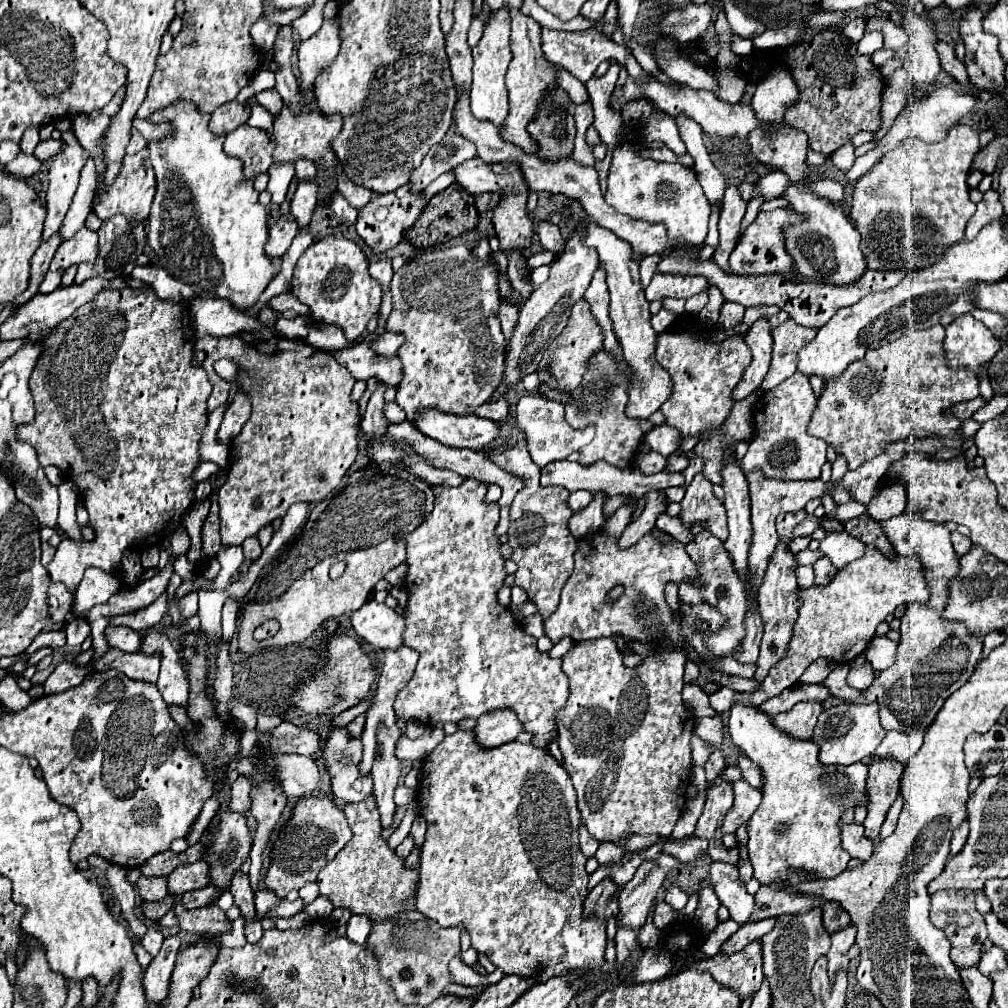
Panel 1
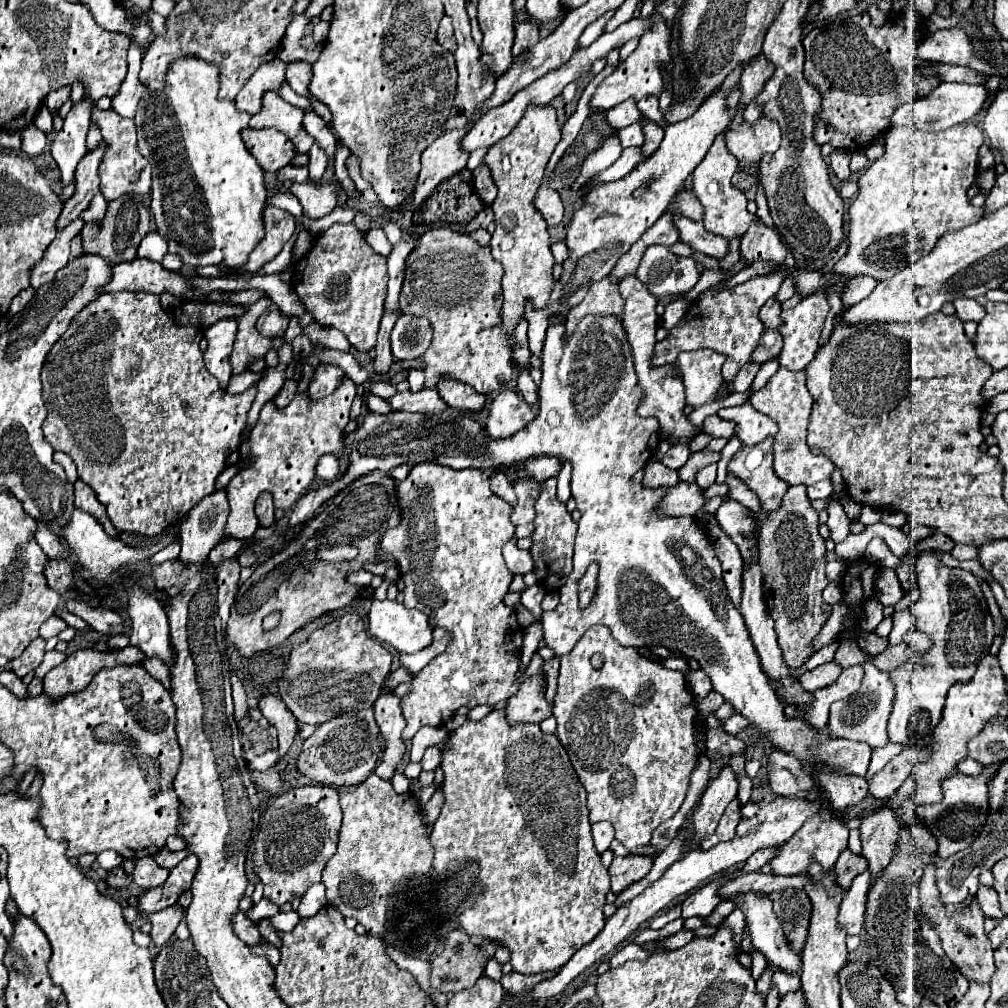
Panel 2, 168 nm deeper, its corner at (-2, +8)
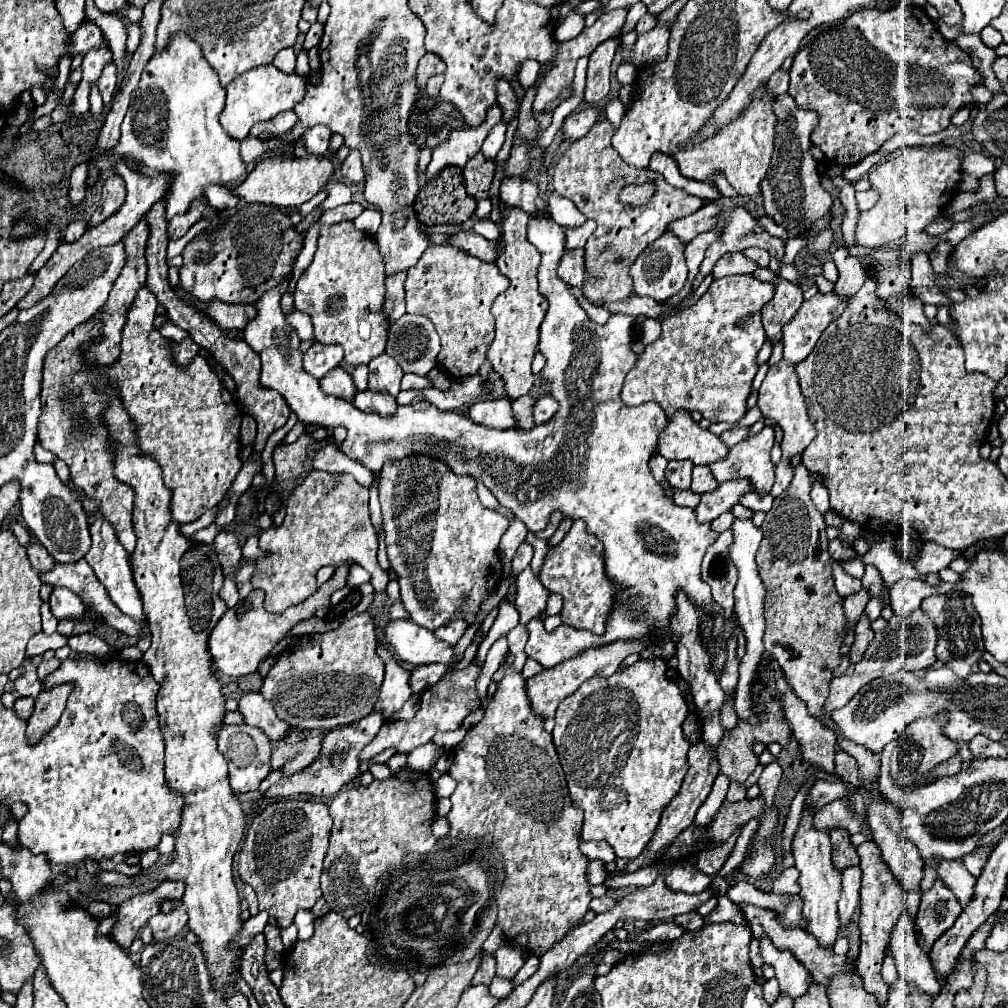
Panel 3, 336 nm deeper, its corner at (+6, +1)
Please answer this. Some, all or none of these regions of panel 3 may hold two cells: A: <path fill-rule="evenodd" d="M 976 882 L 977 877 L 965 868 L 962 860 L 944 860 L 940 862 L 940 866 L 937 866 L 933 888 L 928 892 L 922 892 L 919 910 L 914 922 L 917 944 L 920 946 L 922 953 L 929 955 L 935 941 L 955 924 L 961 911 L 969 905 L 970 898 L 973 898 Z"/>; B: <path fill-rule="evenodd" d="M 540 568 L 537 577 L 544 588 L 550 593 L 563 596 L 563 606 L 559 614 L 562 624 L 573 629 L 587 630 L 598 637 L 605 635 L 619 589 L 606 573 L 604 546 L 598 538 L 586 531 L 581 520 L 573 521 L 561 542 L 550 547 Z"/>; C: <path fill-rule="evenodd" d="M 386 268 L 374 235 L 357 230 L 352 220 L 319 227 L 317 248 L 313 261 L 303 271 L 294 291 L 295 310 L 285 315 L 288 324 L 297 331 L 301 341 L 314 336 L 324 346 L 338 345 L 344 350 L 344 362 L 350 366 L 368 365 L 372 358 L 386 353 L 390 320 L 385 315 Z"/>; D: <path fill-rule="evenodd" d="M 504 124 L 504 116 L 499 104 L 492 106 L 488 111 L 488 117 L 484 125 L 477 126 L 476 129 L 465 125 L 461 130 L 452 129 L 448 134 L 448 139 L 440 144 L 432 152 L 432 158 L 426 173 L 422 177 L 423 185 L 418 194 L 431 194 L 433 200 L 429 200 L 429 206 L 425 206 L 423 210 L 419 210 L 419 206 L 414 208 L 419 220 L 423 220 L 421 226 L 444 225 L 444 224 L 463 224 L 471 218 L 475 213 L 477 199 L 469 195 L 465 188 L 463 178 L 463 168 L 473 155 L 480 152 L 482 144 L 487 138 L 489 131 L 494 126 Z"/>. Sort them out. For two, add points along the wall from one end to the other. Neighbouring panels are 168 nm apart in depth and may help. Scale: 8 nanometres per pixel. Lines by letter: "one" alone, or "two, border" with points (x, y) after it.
A: two, border (936, 880), (938, 879), (948, 888), (963, 907)
B: one
C: two, border (295, 309), (299, 309), (310, 318), (314, 335)
D: two, border (462, 168), (455, 165), (446, 166), (423, 182)

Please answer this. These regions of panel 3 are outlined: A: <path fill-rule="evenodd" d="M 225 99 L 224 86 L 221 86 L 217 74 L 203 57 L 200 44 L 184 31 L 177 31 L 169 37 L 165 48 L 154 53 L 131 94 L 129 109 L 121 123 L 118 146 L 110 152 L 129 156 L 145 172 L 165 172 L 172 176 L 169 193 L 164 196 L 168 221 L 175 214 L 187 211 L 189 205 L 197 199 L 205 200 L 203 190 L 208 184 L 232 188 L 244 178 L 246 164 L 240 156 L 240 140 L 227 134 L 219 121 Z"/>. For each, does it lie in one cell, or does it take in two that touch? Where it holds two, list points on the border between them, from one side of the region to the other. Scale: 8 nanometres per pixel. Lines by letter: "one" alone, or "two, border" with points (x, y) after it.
A: one

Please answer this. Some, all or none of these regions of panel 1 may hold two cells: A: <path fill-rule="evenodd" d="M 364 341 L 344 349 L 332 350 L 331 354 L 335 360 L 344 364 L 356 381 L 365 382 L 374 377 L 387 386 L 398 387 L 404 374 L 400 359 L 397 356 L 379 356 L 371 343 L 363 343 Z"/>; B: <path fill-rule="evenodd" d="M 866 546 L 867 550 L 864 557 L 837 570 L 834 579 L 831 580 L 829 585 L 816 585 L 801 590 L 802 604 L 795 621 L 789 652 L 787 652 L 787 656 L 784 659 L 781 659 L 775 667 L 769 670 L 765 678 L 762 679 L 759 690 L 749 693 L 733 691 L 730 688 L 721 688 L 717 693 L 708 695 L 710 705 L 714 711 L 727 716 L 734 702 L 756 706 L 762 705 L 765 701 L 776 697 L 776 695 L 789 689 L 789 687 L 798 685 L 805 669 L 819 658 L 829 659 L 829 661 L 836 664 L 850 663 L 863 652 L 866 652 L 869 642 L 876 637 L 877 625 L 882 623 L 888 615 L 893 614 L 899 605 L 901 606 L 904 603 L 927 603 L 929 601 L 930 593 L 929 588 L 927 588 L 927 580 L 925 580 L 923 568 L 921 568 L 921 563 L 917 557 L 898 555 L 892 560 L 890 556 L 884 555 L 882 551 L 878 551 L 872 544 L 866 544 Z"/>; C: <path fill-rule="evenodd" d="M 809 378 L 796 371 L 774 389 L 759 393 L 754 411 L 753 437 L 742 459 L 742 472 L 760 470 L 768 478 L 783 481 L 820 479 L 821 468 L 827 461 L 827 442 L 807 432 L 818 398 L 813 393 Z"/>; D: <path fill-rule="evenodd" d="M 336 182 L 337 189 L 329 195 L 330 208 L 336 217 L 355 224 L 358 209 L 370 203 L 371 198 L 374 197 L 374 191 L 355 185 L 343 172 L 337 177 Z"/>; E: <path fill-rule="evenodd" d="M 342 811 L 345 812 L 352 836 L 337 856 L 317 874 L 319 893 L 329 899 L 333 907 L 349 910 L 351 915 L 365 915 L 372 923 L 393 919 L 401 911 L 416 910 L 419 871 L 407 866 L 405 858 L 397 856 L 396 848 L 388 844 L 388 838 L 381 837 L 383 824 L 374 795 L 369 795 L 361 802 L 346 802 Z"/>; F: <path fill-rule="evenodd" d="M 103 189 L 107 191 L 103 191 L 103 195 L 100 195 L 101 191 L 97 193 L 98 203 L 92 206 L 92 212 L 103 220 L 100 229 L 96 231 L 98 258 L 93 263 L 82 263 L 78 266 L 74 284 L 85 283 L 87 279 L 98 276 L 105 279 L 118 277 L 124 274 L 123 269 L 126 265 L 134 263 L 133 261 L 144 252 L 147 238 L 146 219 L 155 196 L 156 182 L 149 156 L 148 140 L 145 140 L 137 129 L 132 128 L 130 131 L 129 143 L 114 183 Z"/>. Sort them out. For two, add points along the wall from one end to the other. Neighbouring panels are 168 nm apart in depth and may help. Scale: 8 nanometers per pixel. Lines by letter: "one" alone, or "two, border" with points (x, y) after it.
A: one
B: one
C: one
D: two, border (336, 189), (346, 200), (357, 210)
E: one
F: two, border (103, 220), (122, 213), (128, 217), (145, 222)

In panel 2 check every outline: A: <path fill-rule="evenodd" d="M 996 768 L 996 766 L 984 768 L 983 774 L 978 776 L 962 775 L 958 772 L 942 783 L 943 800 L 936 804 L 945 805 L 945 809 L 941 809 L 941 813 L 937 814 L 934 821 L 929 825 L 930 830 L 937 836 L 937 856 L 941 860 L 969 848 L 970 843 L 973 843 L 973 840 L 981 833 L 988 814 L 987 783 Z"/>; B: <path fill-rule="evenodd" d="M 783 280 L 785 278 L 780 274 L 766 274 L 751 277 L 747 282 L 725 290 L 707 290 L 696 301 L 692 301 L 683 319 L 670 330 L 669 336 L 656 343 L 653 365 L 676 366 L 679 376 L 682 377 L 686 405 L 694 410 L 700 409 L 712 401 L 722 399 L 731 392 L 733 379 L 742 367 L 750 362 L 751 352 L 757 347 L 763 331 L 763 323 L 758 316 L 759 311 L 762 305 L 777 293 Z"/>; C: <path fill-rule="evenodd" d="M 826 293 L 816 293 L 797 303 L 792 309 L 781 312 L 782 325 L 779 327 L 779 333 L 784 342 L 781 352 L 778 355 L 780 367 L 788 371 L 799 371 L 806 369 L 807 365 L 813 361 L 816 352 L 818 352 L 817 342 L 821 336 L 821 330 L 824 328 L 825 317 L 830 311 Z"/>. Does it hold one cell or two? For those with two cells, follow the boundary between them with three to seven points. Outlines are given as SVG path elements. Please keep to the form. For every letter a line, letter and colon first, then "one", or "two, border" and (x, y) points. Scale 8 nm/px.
A: one
B: two, border (675, 365), (677, 355), (683, 350), (711, 348), (725, 356), (721, 374), (730, 387)
C: one

